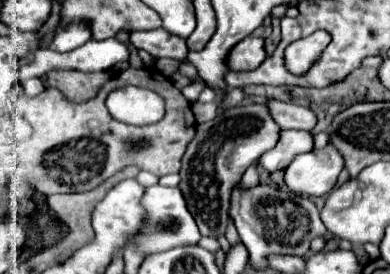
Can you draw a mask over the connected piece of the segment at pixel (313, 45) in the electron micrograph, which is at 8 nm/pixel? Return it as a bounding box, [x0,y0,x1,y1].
[286,30,330,74]

